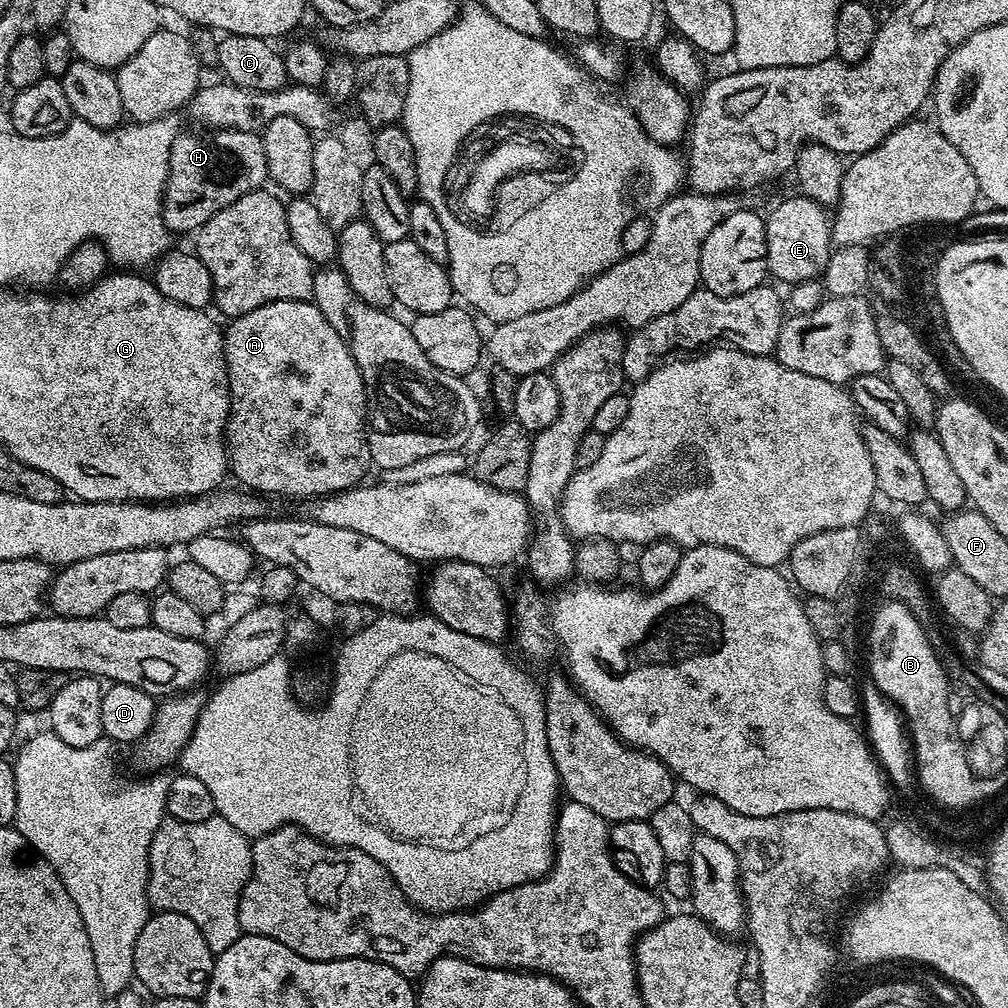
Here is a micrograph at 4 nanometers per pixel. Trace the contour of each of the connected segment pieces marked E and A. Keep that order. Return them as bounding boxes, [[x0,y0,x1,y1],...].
[[764,194,834,286],[222,300,370,496]]

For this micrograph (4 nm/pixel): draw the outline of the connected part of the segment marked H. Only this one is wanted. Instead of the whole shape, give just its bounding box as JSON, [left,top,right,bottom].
[162,128,268,234]

